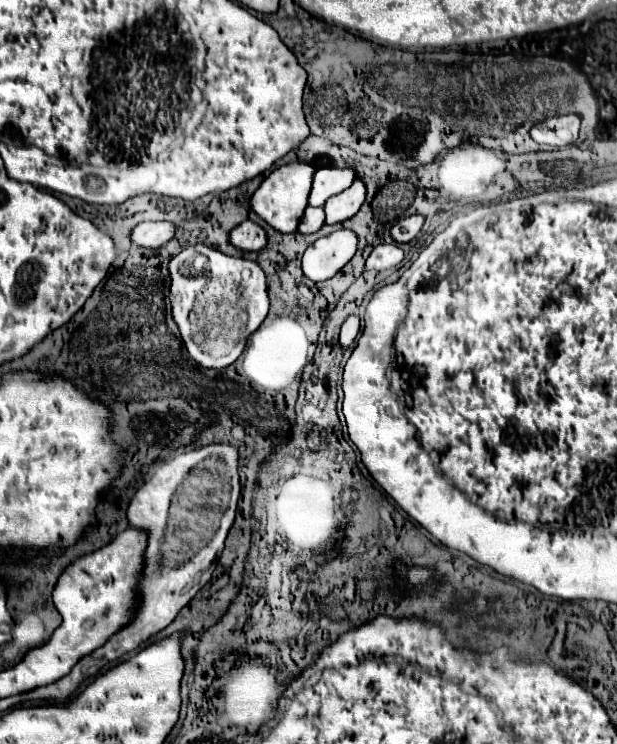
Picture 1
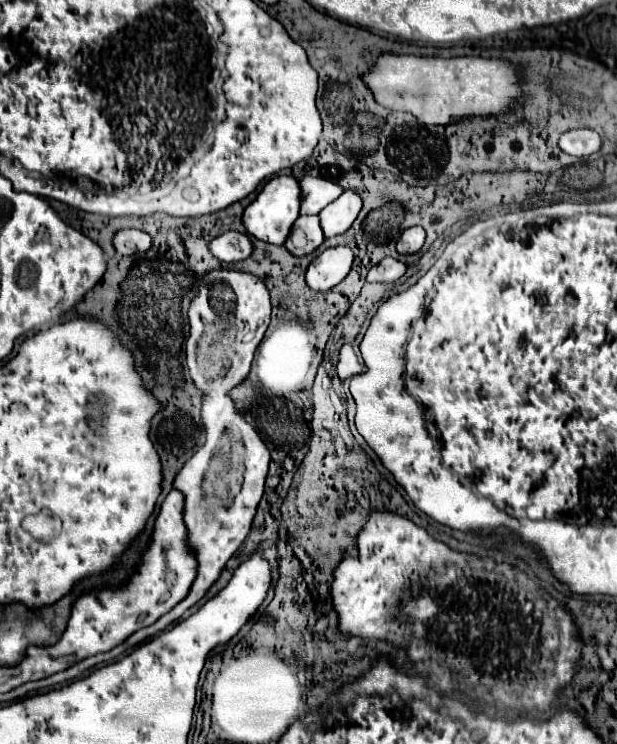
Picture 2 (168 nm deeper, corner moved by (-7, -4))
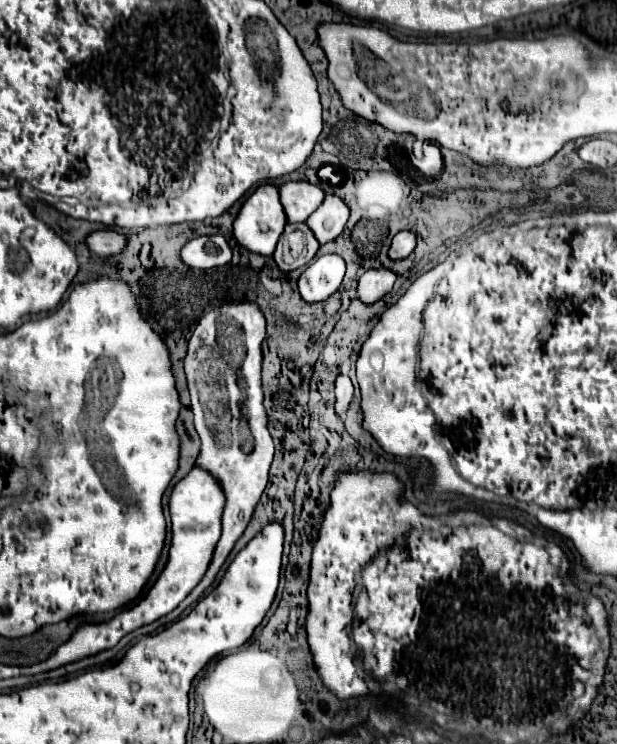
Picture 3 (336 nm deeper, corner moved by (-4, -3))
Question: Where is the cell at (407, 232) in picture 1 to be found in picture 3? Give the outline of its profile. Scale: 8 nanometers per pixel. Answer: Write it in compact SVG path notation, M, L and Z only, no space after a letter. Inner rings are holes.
M398 232L394 238L392 238L392 244L390 244L390 250L388 250L388 256L392 260L402 260L406 258L416 246L416 234L414 232Z

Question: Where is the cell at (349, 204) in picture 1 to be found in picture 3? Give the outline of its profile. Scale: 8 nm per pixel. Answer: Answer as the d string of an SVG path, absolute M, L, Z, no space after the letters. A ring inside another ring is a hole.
M326 196L318 210L306 220L306 226L314 232L320 244L326 244L342 234L344 224L348 222L348 214L350 208L338 196Z

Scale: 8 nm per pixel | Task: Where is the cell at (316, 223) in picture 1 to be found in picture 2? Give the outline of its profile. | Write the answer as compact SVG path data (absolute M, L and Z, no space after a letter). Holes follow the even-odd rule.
M301 215L293 229L291 235L285 241L285 247L293 255L307 255L313 253L321 243L323 243L323 229L319 225L319 215Z

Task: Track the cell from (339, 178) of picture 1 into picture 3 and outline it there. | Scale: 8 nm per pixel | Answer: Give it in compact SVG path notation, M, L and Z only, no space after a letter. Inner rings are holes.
M286 182L278 190L280 202L290 224L306 222L306 218L322 204L324 192L308 182Z

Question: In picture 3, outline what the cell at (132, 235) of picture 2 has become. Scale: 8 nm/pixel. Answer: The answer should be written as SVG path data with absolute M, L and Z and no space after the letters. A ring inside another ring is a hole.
M98 230L86 236L86 246L92 254L98 256L114 256L120 254L126 246L126 236L114 230Z

